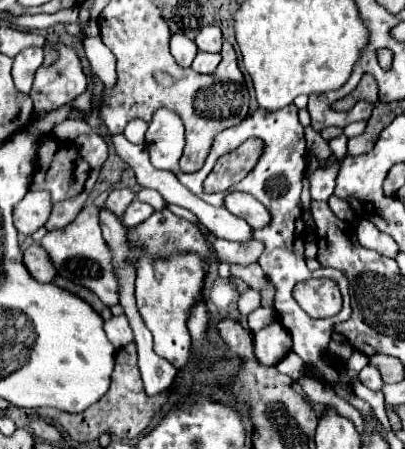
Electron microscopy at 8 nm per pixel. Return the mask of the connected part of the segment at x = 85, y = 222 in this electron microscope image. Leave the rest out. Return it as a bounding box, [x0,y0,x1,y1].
[41,204,119,306]

